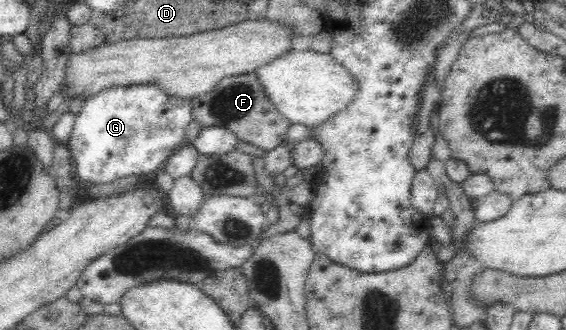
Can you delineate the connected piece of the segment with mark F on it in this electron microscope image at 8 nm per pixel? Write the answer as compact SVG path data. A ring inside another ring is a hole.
M254 72L223 78L211 92L192 98L191 104L194 115L192 119L199 122L202 128L225 127L235 133L239 141L259 146L265 151L289 141L287 132L290 122L267 98L267 93Z

